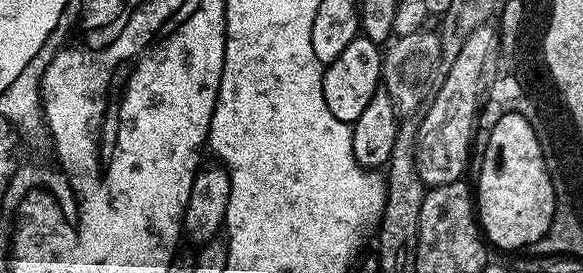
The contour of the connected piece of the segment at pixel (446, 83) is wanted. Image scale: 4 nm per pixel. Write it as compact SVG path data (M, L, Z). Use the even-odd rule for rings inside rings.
M491 24L478 26L473 33L461 44L460 51L455 58L450 59L447 75L427 110L427 115L422 115L419 124L419 147L417 147L417 168L421 172L423 181L428 187L449 184L460 181L467 173L467 159L471 156L471 136L475 133L477 115L481 109L481 103L490 88L490 82L494 78L499 58L500 35L496 27Z

